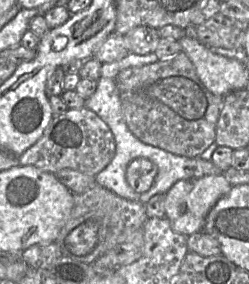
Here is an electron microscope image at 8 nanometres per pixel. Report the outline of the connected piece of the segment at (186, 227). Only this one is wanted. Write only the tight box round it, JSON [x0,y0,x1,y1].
[165,174,232,236]

